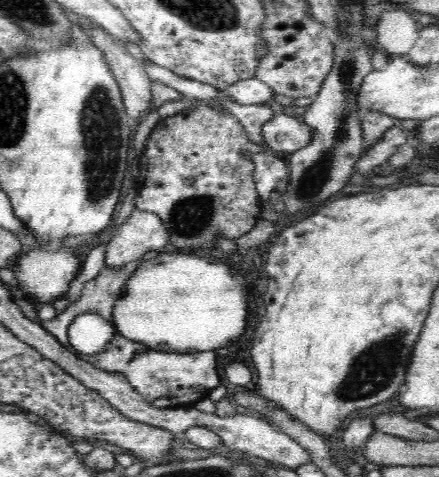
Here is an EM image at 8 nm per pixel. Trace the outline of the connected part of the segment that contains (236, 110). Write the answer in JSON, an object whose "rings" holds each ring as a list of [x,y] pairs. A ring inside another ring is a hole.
{"rings":[[[223,90],[218,92],[217,97],[232,115],[236,115],[240,124],[244,127],[249,140],[252,142],[262,142],[262,126],[270,120],[273,114],[269,104],[260,103],[244,106],[244,104],[238,104],[234,100],[230,100]]]}

